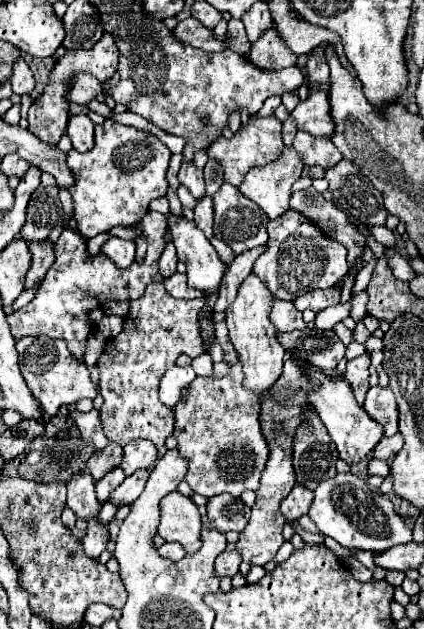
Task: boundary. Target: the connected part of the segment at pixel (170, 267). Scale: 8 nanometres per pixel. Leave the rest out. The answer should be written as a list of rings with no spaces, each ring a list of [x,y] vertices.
[[[168,242],[168,244],[166,244],[166,250],[164,250],[162,256],[160,256],[160,274],[162,274],[164,278],[170,278],[170,276],[176,272],[176,264],[178,264],[178,258],[176,258],[174,244]]]

